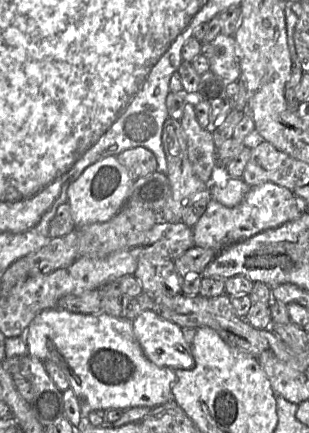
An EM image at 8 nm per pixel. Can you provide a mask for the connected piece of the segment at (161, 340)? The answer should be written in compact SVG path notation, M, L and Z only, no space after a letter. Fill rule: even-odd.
M144 310L133 320L134 334L145 356L160 367L176 369L192 369L195 360L191 353L190 343L183 336L182 328L175 323L158 316L155 312Z

